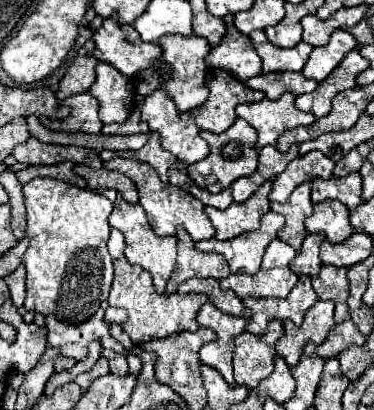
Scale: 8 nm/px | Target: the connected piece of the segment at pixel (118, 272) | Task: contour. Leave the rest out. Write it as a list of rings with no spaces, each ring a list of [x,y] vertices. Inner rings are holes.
[[[124,257],[114,261],[114,281],[112,281],[112,291],[110,291],[108,303],[112,307],[126,309],[128,319],[122,325],[122,329],[130,335],[130,339],[136,345],[156,339],[156,337],[168,337],[168,335],[180,333],[180,331],[196,331],[198,329],[196,311],[200,311],[200,307],[206,301],[208,301],[208,297],[204,293],[158,295],[148,271],[144,271],[138,265],[130,265]]]

